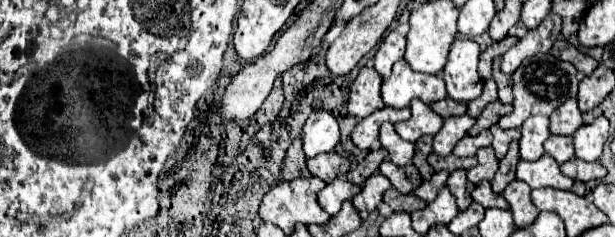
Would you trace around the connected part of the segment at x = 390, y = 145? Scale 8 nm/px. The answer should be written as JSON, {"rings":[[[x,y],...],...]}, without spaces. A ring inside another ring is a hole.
{"rings":[[[391,122],[381,124],[381,128],[379,128],[379,142],[389,152],[389,160],[393,164],[405,166],[405,164],[411,162],[415,148],[413,148],[411,142],[405,142],[403,138],[397,136],[397,132],[395,132],[395,128],[393,128]]]}

